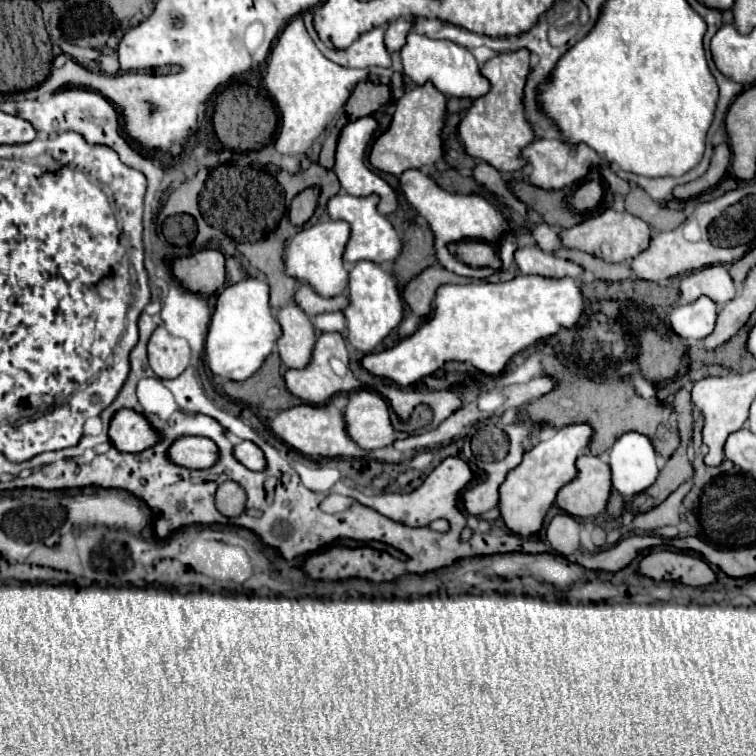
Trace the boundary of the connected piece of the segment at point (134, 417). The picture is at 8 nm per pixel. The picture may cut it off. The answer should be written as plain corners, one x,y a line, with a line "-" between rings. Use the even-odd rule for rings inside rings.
120,409
110,423
110,441
122,453
140,453
160,441
150,421
132,409

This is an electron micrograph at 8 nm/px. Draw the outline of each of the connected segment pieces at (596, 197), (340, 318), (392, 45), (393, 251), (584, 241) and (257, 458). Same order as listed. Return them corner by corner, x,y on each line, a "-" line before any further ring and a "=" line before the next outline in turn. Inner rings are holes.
586,181
572,195
572,209
578,211
578,213
596,209
598,203
600,203
600,199
602,199
602,187
600,187
600,183
598,181
=
336,311
336,313
322,313
322,315
316,315
312,319
314,327
318,333
326,333
326,331
338,331
338,333
344,333
346,331
346,325
344,325
344,313
342,311
=
396,19
388,25
386,29
386,37
384,37
384,43
386,43
386,49
390,53
394,51
400,51
402,45
406,43
406,35
412,31
412,23
408,19
=
348,193
334,195
328,201
326,211
328,211
330,219
344,219
344,221
348,221
352,225
352,237
350,237
350,241
346,245
344,261
356,263
356,261
366,259
366,261
374,261
374,263
392,263
400,255
402,239
396,233
394,225
378,211
378,201
380,201
380,197
376,197
376,195
354,197
354,195
348,195
=
606,209
604,213
594,215
582,223
574,225
572,229
562,231
562,243
566,247
590,253
590,255
600,257
608,263
630,261
632,257
636,257
644,249
648,249
648,241
650,241
650,225
646,221
640,221
640,217
630,215
628,211
618,213
614,209
=
242,441
240,445
234,447
234,455
236,459
246,465
252,471
264,471
266,469
266,461
264,461
264,453
262,449
252,443
252,441

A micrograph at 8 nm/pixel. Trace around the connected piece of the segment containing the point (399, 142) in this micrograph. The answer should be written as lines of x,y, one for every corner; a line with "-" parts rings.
432,83
408,89
402,99
396,103
396,117
386,133
382,133
372,149
370,149
370,163
378,171
400,175
408,169
420,169
424,165
434,165
444,157
442,147
442,127
446,117
446,97
434,89

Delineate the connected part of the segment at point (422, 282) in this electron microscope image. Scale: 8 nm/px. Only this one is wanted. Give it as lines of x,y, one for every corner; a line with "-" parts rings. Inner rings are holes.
432,265
406,285
404,299
418,317
426,317
432,311
432,301
434,301
436,289
446,283
462,283
464,279
468,279
468,277
458,277
456,273
444,269
442,265

